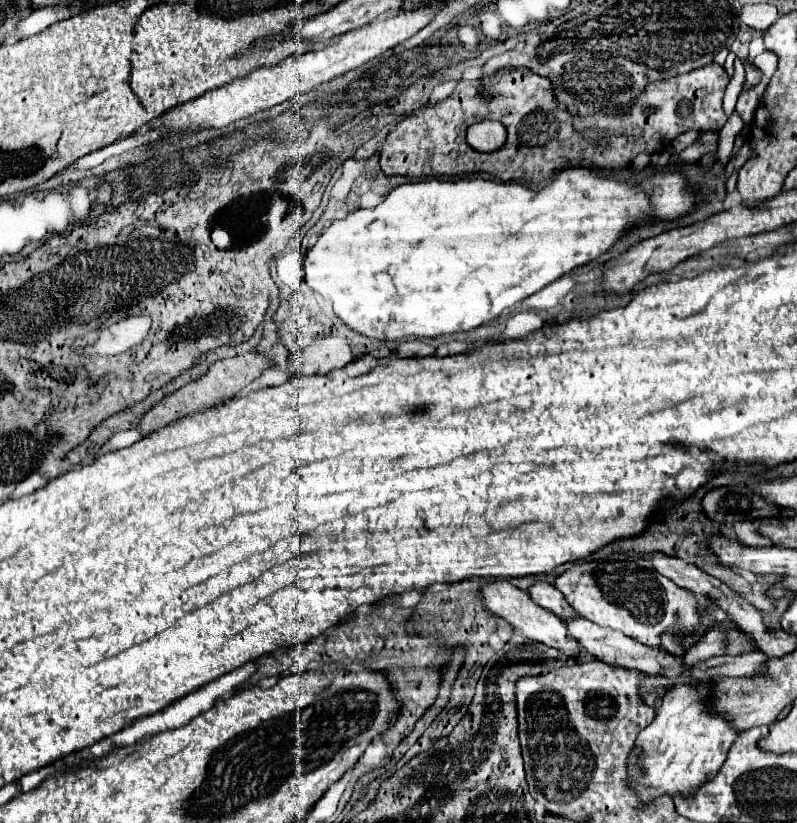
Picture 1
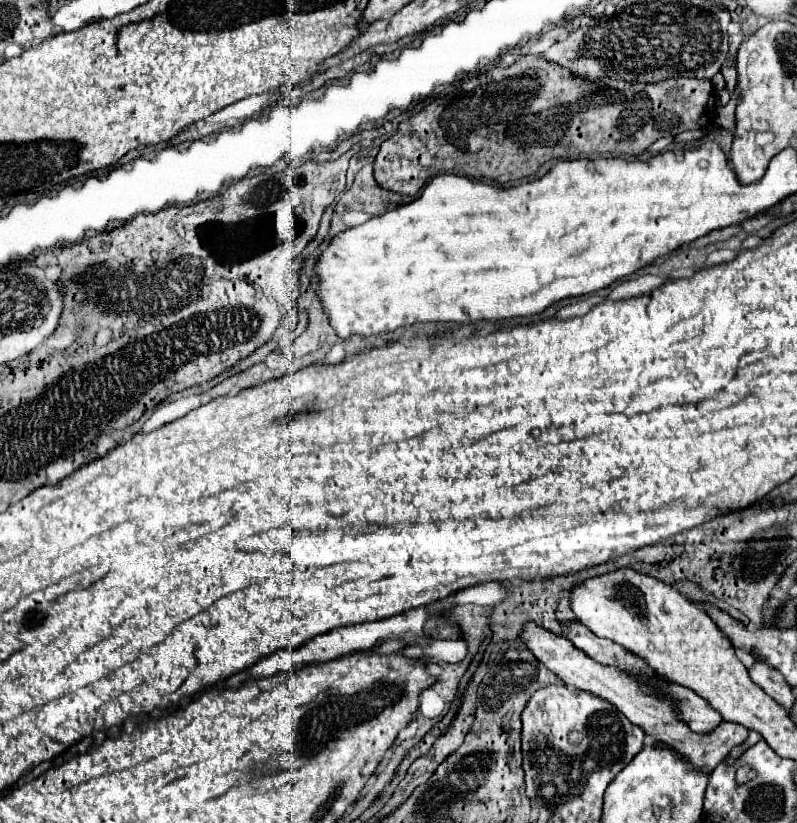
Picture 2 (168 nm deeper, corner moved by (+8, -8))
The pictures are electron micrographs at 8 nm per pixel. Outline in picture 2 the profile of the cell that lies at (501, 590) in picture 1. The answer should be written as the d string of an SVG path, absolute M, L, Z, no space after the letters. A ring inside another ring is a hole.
M533 621L527 623L523 627L523 635L521 639L525 641L525 645L529 647L529 651L549 669L553 671L559 679L563 679L565 685L587 691L587 693L595 693L595 697L603 697L605 701L611 701L611 705L615 705L615 709L619 709L633 725L639 725L645 735L653 735L657 741L665 743L667 747L675 749L677 753L683 753L683 757L689 759L689 763L703 771L703 773L711 773L715 769L715 765L719 765L727 753L735 747L741 745L747 739L747 729L743 725L737 723L721 723L717 729L713 729L707 735L697 735L693 733L675 713L675 705L669 699L663 697L655 697L655 695L647 695L645 689L641 685L635 685L635 681L631 681L629 675L621 673L619 669L609 669L605 665L599 665L597 661L593 661L591 657L587 657L583 651L575 649L575 645L571 645L569 639L561 637L561 635L553 635L547 629L541 629L539 625L535 625Z

